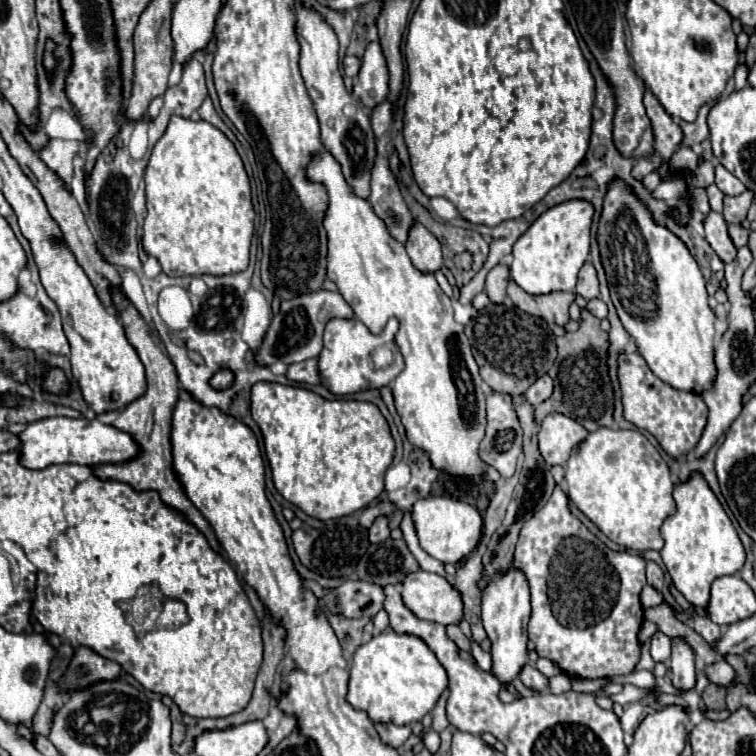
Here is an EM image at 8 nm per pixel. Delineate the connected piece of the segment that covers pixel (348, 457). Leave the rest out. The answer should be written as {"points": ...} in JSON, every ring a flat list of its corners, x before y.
{"points":[[260,381,252,387,252,419,264,437,264,451,270,461,272,481,278,493,316,519,336,519,364,509,384,491,384,473,394,457,394,439,388,421,370,401,324,399,308,389]]}

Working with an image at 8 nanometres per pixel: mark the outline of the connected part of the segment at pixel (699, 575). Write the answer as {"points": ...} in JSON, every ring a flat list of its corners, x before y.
{"points":[[694,471,686,483,674,485,674,501,678,509,662,525,664,547,660,555,676,589,686,597,686,601,706,607,706,599,710,599,710,583,724,575,736,575,746,561,746,553,730,517,702,473]]}

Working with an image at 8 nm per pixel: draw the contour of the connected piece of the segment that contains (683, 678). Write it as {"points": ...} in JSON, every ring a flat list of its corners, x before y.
{"points":[[672,639,672,655,670,655,670,677,674,687,692,689,696,685,696,669,694,669,694,649,682,639]]}

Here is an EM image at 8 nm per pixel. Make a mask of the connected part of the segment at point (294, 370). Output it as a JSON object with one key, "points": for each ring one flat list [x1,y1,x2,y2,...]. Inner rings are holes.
{"points":[[306,359,302,363,292,363,288,367,288,379,296,383,310,383,316,385,320,383,320,371,318,371,318,359]]}

